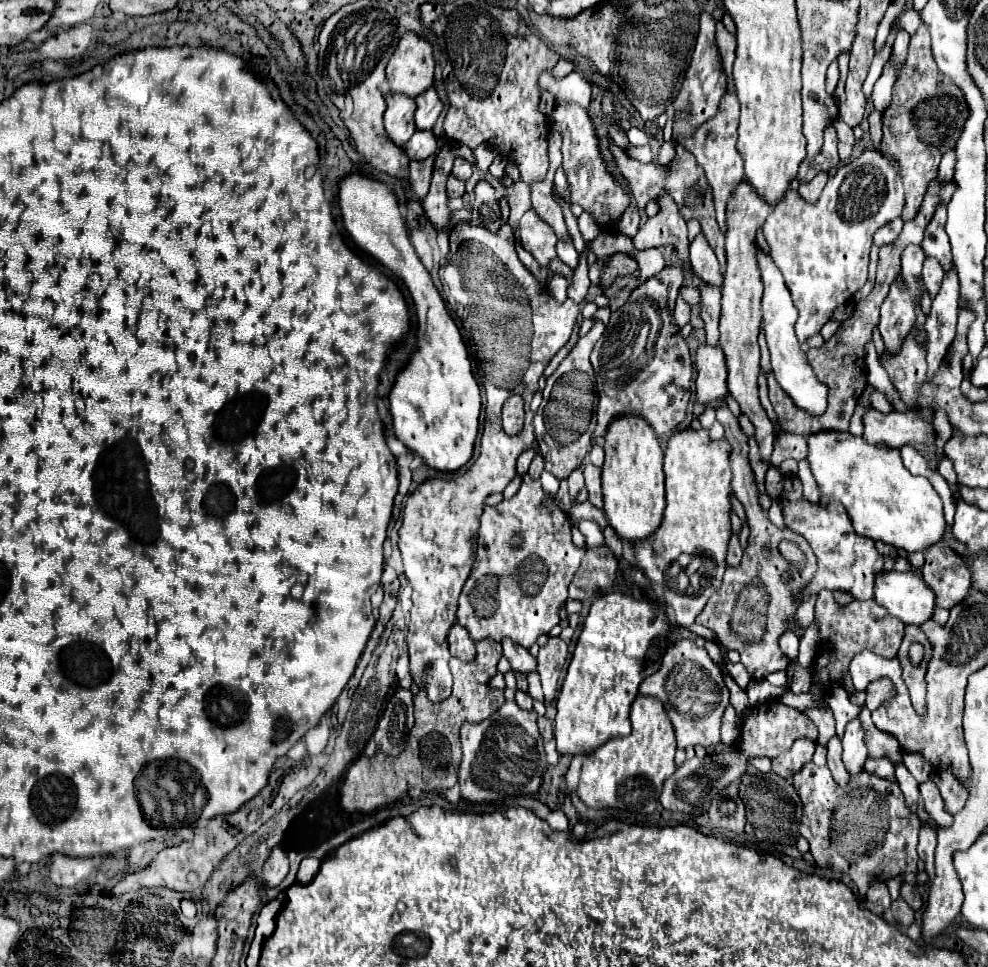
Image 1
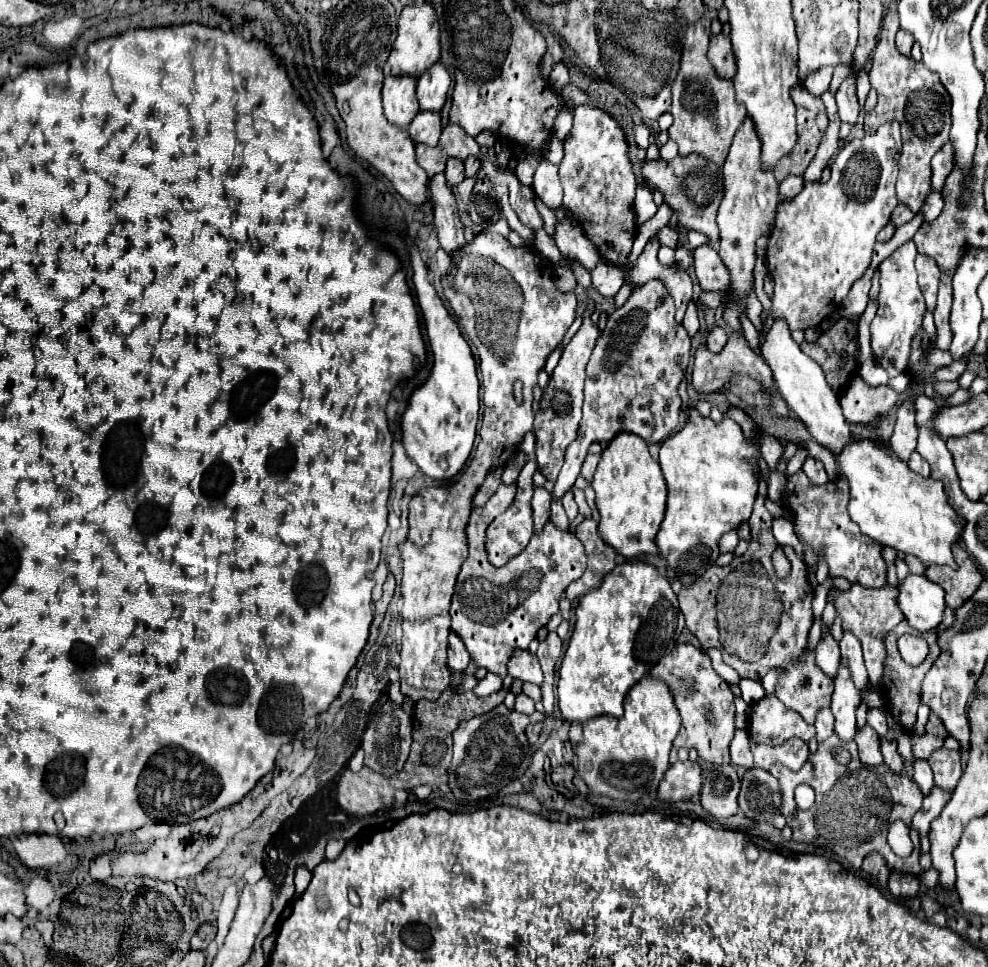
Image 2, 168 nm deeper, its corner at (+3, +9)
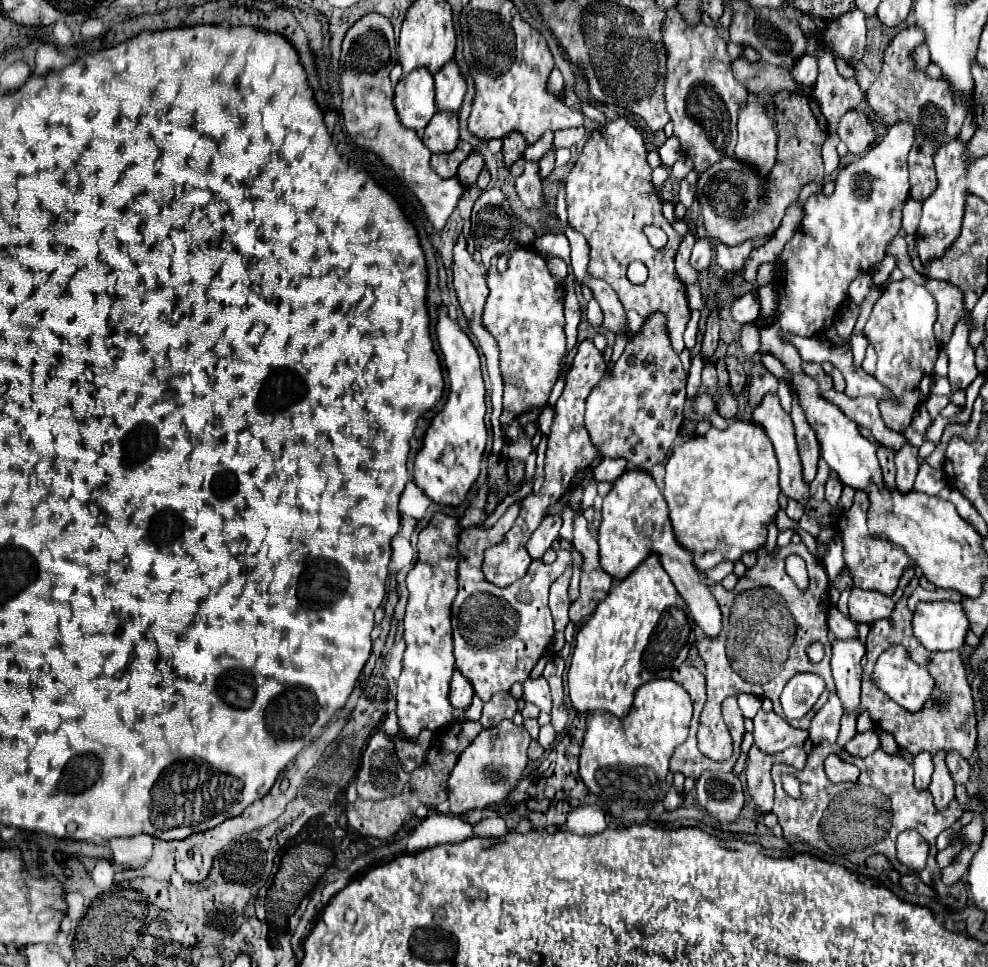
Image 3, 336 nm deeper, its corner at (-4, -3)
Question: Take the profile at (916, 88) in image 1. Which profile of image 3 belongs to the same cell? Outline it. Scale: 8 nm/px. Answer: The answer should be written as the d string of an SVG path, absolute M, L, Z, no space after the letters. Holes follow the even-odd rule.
M908 23L908 27L900 29L898 35L892 39L892 43L884 51L884 65L874 81L874 85L868 89L866 99L872 105L872 109L884 119L886 125L894 125L896 121L910 121L920 133L916 133L916 141L912 147L912 155L908 157L910 163L910 195L914 199L926 199L936 189L936 173L932 165L932 153L952 137L960 133L960 127L966 119L966 111L956 105L952 91L946 81L932 79L926 75L924 69L918 69L912 61L914 49L924 41L924 31ZM892 93L894 93L894 113L892 113Z

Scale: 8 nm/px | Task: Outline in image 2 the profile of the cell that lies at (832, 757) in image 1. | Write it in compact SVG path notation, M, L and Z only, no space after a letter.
M821 709L815 721L815 729L817 729L817 741L825 741L833 735L833 713L831 709Z

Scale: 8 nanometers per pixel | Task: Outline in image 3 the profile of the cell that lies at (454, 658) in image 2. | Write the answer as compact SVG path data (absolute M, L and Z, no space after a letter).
M454 671L452 683L450 683L450 703L454 709L468 709L472 703L474 691L472 685L462 677L462 673Z

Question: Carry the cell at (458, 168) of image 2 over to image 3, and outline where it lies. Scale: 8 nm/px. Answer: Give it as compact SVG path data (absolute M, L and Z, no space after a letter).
M472 151L458 167L458 177L460 177L462 185L466 185L466 187L474 185L482 167L484 167L484 155L480 151Z

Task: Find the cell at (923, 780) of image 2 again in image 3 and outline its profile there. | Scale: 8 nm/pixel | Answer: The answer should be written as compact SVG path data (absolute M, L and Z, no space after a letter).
M930 753L916 755L912 767L914 767L914 785L918 789L928 789L930 775L932 775L932 755Z

